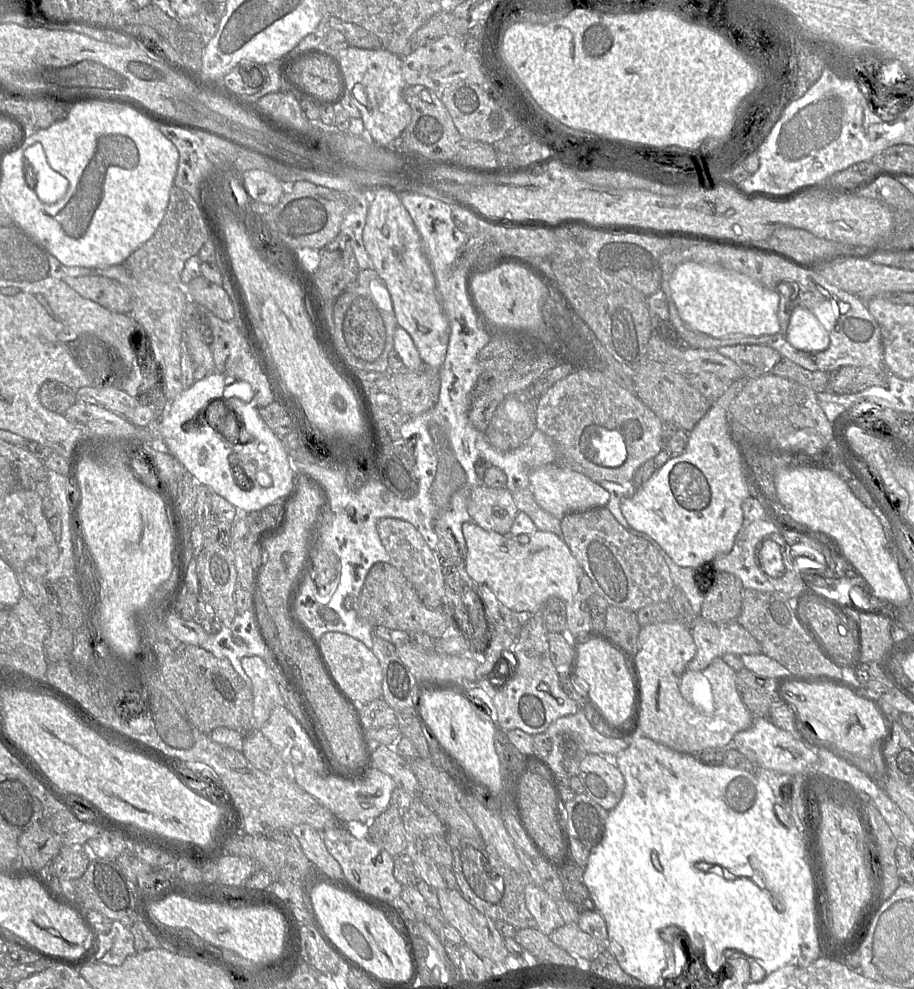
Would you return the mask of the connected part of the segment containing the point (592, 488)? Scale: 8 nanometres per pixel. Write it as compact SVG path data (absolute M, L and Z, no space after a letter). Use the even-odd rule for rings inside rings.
M561 463L546 464L531 470L529 482L537 504L557 519L570 513L606 507L610 499L610 493L599 483Z

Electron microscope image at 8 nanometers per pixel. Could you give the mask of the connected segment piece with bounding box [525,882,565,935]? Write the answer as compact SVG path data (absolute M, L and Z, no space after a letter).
M528 882L525 888L525 904L536 921L536 928L545 935L565 924L561 917L557 901L541 886Z

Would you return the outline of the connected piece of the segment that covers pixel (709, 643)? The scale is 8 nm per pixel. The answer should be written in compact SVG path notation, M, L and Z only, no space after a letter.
M698 616L690 626L690 632L696 645L696 655L690 664L693 670L705 669L716 657L725 654L761 654L761 644L737 621L714 624Z

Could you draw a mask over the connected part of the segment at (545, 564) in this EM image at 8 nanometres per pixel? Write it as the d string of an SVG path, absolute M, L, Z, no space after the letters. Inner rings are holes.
M474 522L463 523L462 531L467 546L464 564L470 578L478 585L487 585L504 606L521 617L539 613L544 601L549 597L557 597L566 603L578 597L579 578L584 571L564 540L556 534L536 530L530 535L527 544L521 544L510 534L501 535L487 531Z

